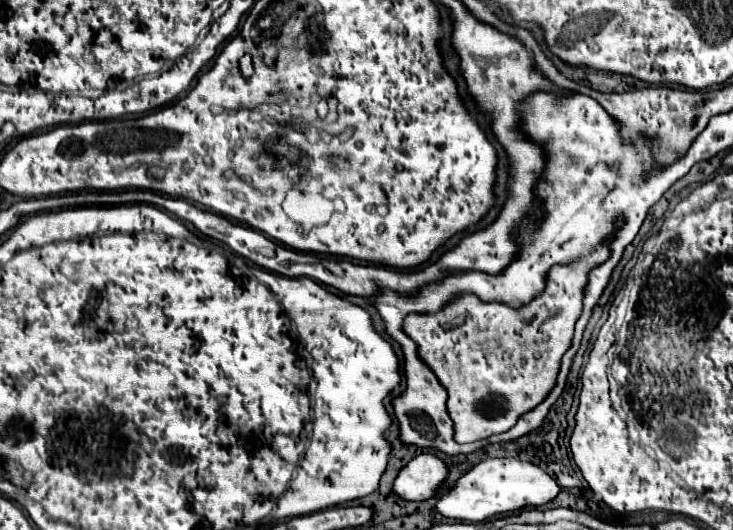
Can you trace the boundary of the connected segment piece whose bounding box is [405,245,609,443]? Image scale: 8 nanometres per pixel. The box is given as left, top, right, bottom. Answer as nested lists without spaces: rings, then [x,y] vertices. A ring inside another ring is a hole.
[[[597,247],[597,251],[577,263],[571,265],[555,265],[549,271],[545,291],[533,299],[529,305],[521,309],[511,309],[501,303],[481,303],[473,295],[465,295],[435,315],[407,315],[405,331],[413,337],[419,345],[421,359],[433,369],[441,385],[449,391],[449,415],[455,423],[455,441],[457,443],[471,443],[495,433],[503,433],[529,409],[545,399],[549,387],[553,387],[561,355],[569,349],[573,327],[577,315],[581,315],[581,299],[583,287],[587,283],[587,271],[597,267],[609,257],[609,249]]]

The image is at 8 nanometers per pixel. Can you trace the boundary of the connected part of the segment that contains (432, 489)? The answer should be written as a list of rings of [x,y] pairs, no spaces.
[[[421,453],[411,459],[397,475],[393,489],[407,501],[425,501],[435,497],[449,475],[449,465],[435,453]]]

